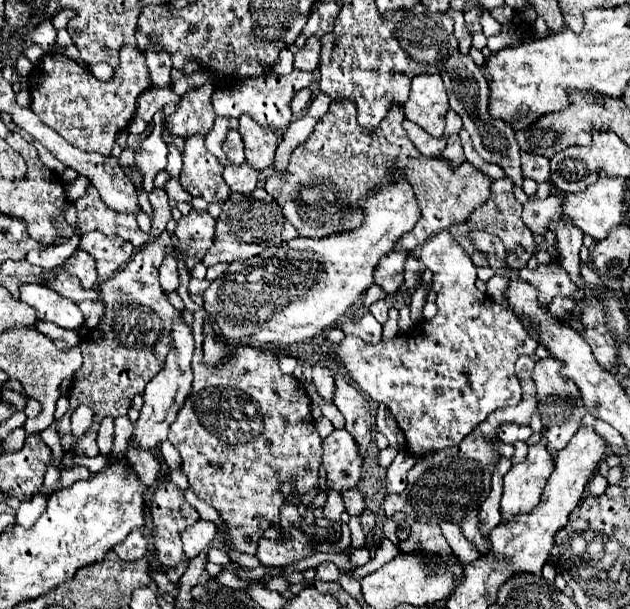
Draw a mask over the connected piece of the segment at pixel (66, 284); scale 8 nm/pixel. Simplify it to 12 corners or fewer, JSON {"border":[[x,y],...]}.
{"border":[[57,271],[53,287],[75,303],[97,299],[99,287],[85,289],[81,281],[67,271]]}

